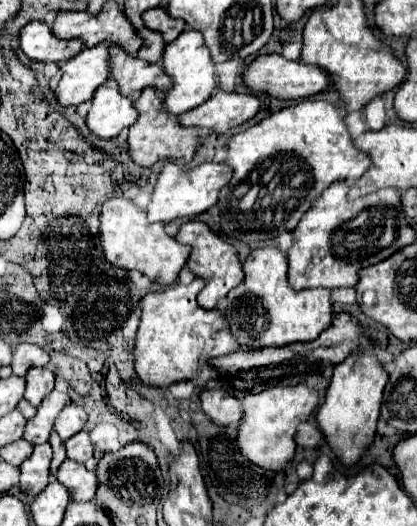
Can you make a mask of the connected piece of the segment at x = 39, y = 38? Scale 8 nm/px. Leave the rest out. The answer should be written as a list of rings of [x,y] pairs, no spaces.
[[[32,21],[20,31],[22,51],[36,61],[62,61],[72,59],[84,49],[82,39],[58,39],[44,21]]]

